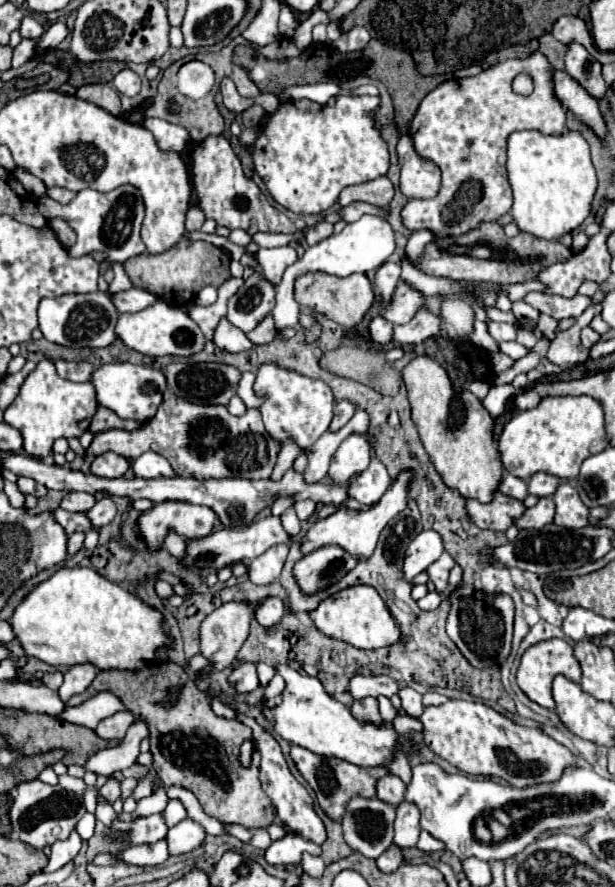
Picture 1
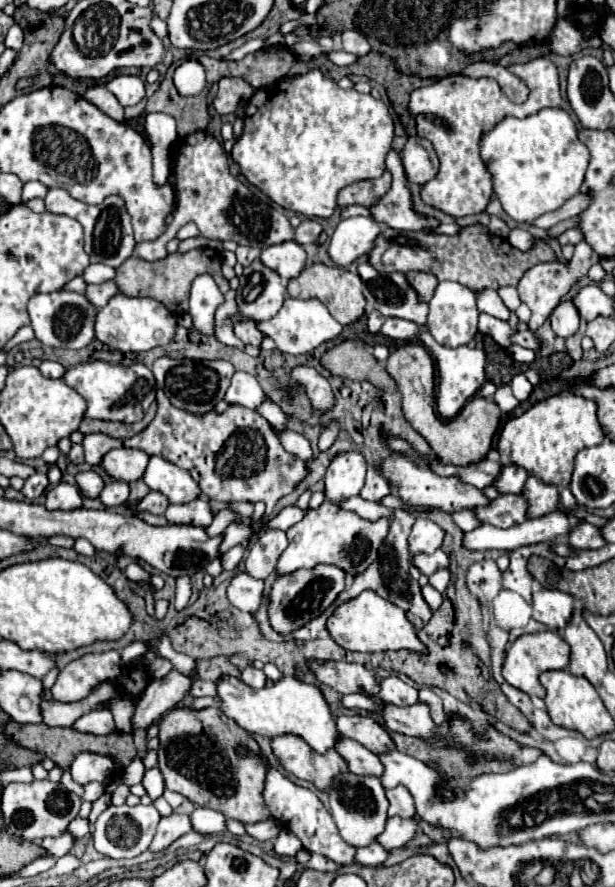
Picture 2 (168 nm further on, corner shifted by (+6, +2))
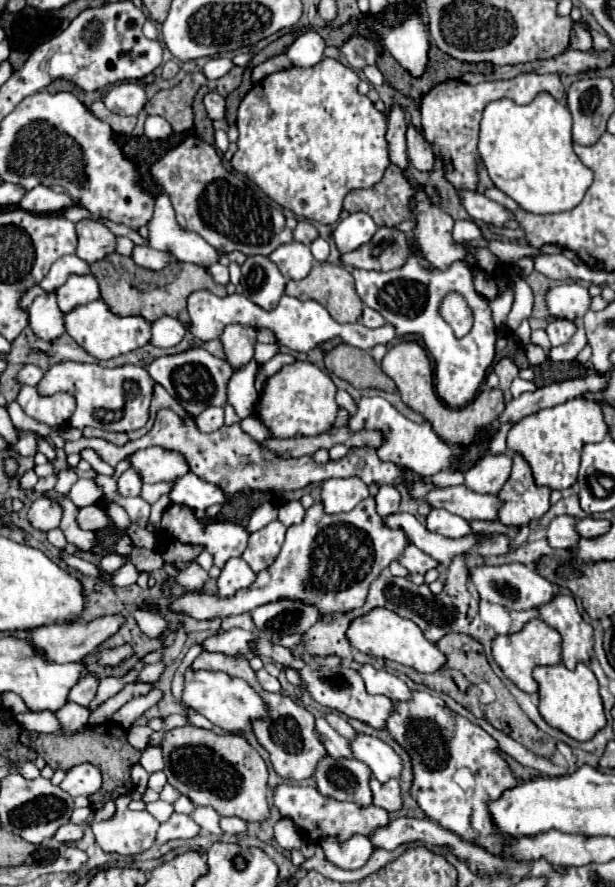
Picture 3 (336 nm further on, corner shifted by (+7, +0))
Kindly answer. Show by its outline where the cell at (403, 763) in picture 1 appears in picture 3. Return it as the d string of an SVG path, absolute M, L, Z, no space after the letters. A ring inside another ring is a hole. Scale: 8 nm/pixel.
M336 712L326 714L326 720L328 720L328 724L330 724L336 732L340 732L344 738L348 738L348 740L356 740L356 738L358 738L358 730L354 730L354 728L350 726L350 722L348 722L346 718L342 718L340 714L336 714Z

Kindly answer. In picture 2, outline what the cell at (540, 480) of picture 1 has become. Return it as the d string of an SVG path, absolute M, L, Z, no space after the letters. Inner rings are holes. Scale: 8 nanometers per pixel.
M507 464L501 468L501 476L497 478L497 484L493 484L493 486L503 494L519 494L523 490L527 476L529 476L529 472L525 468Z

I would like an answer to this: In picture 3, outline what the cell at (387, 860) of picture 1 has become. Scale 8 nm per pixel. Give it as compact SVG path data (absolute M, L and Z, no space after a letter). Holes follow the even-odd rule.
M356 834L346 844L344 842L342 844L340 842L324 842L322 850L332 864L346 868L346 870L356 870L368 862L368 858L374 852L374 844L366 836Z

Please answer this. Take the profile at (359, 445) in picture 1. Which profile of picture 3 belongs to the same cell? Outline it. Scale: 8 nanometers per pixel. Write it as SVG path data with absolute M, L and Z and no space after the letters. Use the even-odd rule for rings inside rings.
M330 478L322 482L322 504L328 514L350 512L358 502L368 498L368 486L360 478Z

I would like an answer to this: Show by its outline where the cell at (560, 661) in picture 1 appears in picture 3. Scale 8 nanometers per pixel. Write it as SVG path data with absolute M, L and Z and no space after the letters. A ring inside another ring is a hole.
M530 620L524 626L524 630L516 634L496 636L492 640L492 656L496 664L502 668L506 678L510 678L520 690L528 694L536 694L538 686L536 686L536 680L532 678L532 670L536 666L556 666L562 662L562 638L554 628L550 628L542 620Z

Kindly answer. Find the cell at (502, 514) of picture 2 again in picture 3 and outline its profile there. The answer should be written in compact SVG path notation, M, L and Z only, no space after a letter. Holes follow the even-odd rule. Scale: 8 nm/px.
M448 486L448 488L436 488L426 494L426 498L432 508L444 508L460 518L466 520L498 520L498 510L502 506L502 500L492 494L476 494L468 490L466 486Z

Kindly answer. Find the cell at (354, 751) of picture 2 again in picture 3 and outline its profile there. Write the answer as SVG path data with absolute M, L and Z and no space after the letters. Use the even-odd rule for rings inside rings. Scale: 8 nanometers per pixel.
M316 718L316 728L318 728L318 734L320 734L320 738L322 738L322 742L324 742L324 746L326 746L328 754L332 758L336 758L336 760L340 760L340 758L354 758L354 754L350 750L350 742L344 736L340 736L326 722L326 718Z

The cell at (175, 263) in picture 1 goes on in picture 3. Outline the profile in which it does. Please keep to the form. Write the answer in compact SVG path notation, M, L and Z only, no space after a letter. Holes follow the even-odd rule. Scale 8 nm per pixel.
M114 254L114 258L108 258L108 262L96 262L90 266L92 274L98 278L100 282L100 292L102 292L102 300L108 304L108 308L114 314L140 314L144 318L148 318L150 322L162 318L162 316L174 316L178 318L182 314L182 324L188 324L188 312L186 312L186 298L192 290L212 290L214 294L226 294L226 288L216 284L214 278L210 276L208 268L198 266L198 264L180 264L174 262L170 266L166 266L162 272L154 272L154 276L136 266L132 258Z

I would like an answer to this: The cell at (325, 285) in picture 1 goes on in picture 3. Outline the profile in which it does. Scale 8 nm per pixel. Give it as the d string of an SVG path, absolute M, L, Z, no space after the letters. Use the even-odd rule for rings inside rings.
M330 262L316 264L304 280L290 280L286 284L286 294L292 296L292 298L298 298L298 300L316 300L316 302L320 302L330 312L330 316L340 324L356 322L360 318L362 310L364 310L364 302L360 300L356 288L354 288L352 274L346 268L330 264Z

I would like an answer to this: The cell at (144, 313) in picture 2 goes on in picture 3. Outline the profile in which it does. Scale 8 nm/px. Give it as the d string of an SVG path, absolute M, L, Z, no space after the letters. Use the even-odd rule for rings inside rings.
M102 300L90 302L88 306L78 306L76 310L68 312L66 330L86 352L90 352L98 360L110 360L138 350L146 346L152 338L152 324L148 320L144 320L142 316L118 316L110 312L110 308Z

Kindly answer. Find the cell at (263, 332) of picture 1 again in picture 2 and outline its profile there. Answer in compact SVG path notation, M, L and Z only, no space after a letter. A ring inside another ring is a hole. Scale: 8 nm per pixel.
M247 320L247 322L237 322L233 326L233 332L235 336L243 342L243 344L253 344L253 346L259 346L261 340L263 340L263 334L259 332L259 328L255 326L253 320Z

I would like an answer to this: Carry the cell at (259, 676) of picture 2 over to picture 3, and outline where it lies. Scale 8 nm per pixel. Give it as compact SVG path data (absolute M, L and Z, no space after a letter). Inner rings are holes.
M264 668L256 672L256 678L258 678L258 684L260 684L266 692L280 692L280 682L278 682L274 676L270 676Z

